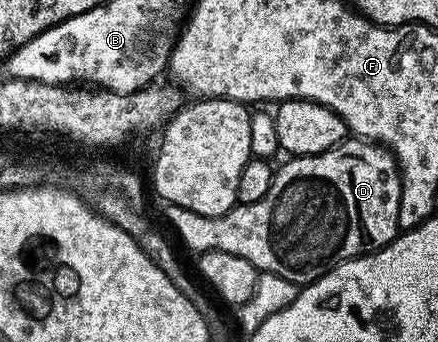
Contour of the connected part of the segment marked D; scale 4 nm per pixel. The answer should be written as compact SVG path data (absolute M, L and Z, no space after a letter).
M346 140L318 154L302 154L285 161L289 162L276 167L267 196L255 200L255 204L232 206L223 216L199 216L199 212L191 212L191 208L166 205L165 218L181 237L182 244L194 250L194 255L212 250L231 252L231 256L251 260L258 272L283 276L283 280L298 284L314 282L341 262L380 250L397 237L401 172L390 150L376 142Z

